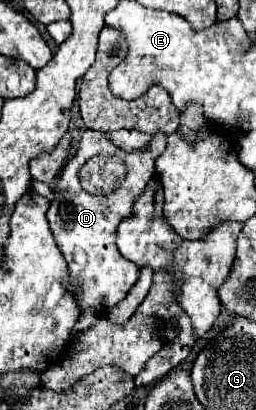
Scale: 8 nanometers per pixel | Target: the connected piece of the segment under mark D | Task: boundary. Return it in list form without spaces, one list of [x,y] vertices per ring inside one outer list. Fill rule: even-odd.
[[[83,130],[77,154],[63,168],[63,172],[59,176],[59,182],[55,186],[55,200],[49,206],[47,220],[49,220],[49,226],[51,226],[53,236],[57,240],[57,246],[63,252],[67,264],[69,264],[69,278],[67,278],[69,284],[67,284],[67,288],[73,290],[75,282],[79,282],[81,288],[83,288],[81,294],[75,294],[81,310],[85,310],[89,306],[99,310],[99,312],[105,312],[105,310],[113,308],[117,302],[121,302],[127,296],[131,286],[139,280],[139,266],[135,266],[133,262],[125,260],[119,254],[117,244],[115,244],[115,234],[117,234],[119,222],[133,216],[133,204],[143,194],[149,180],[153,178],[155,158],[163,154],[165,146],[167,146],[167,136],[153,134],[153,144],[147,150],[125,152],[125,150],[119,150],[117,146],[111,146],[111,142],[107,142],[107,134],[99,134],[95,130]],[[87,164],[93,166],[93,172],[89,176],[81,176],[81,168],[85,168]]]

